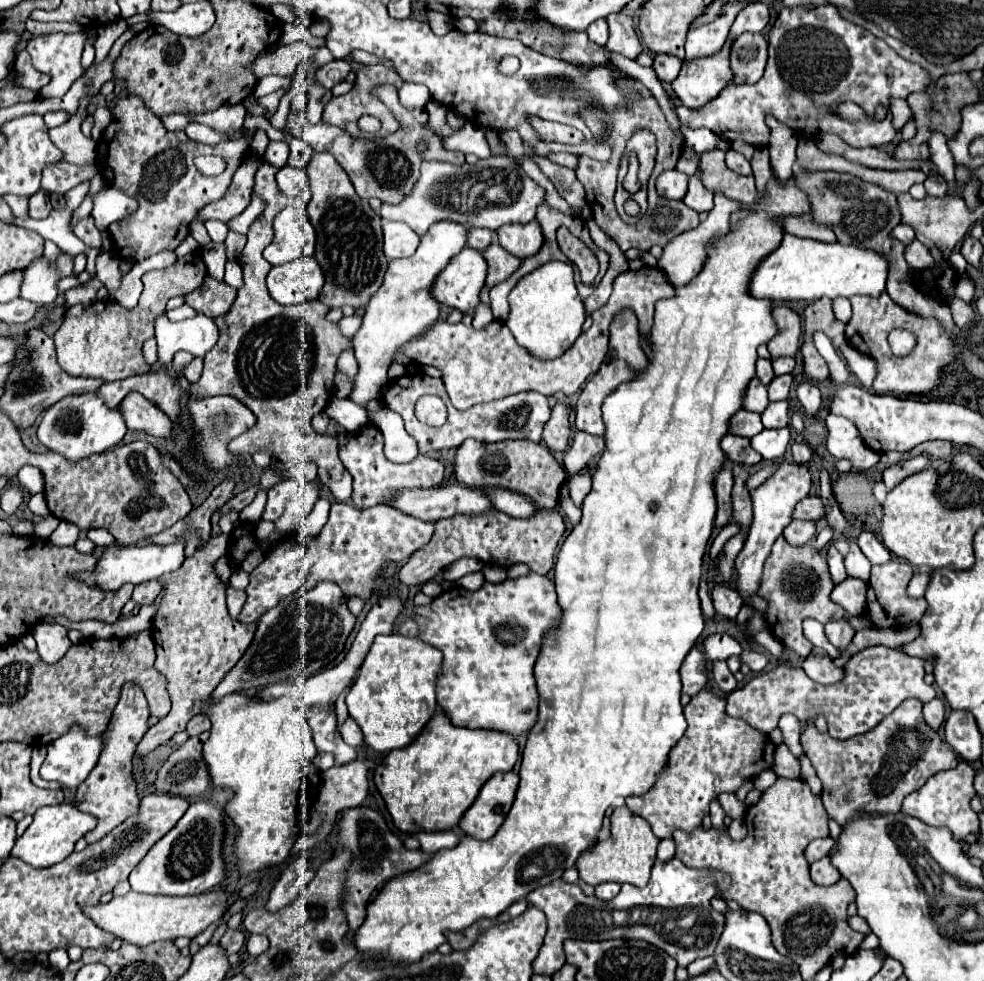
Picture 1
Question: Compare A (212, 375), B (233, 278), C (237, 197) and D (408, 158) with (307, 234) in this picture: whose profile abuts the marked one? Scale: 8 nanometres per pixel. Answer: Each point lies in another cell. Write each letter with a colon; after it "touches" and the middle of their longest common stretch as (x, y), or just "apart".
A: touches (274, 217)
B: apart
C: apart
D: apart

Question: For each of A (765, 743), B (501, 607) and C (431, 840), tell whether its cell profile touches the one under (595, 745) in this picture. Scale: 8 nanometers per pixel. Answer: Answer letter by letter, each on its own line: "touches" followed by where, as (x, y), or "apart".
A: touches (666, 759)
B: touches (540, 651)
C: touches (448, 847)

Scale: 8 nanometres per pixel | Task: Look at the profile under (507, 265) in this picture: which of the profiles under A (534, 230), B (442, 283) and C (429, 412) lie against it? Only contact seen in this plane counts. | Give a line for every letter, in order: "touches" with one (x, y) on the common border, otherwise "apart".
A: touches (507, 250)
B: touches (487, 267)
C: apart

